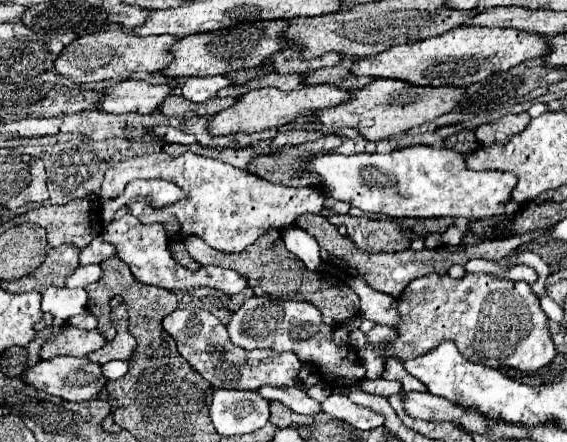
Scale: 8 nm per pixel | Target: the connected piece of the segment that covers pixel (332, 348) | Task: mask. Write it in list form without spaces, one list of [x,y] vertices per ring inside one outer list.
[[[249,298],[245,304],[233,314],[227,324],[231,342],[235,346],[253,350],[253,348],[273,348],[277,352],[291,350],[297,354],[301,362],[313,362],[319,366],[325,382],[335,382],[335,386],[351,386],[359,384],[365,378],[365,368],[357,358],[355,348],[337,346],[333,340],[333,328],[327,326],[321,318],[319,308],[311,302],[299,300],[271,300],[271,298]]]

